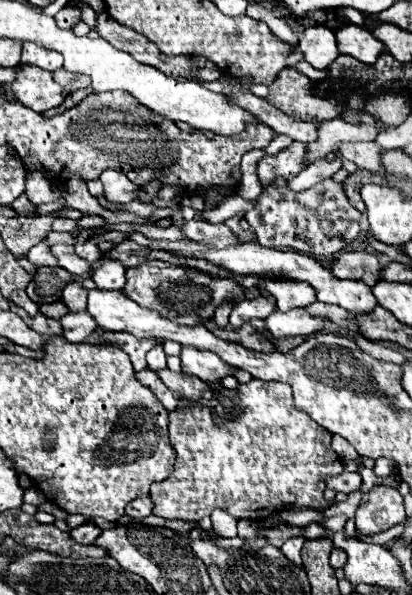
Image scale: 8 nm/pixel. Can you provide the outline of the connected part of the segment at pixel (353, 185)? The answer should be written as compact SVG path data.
M356 170L356 172L350 174L350 176L346 178L346 182L344 182L344 190L346 190L348 200L350 200L360 212L366 212L366 206L364 206L364 202L362 202L362 198L360 198L360 188L362 188L366 182L370 182L370 172L366 172L366 170Z

